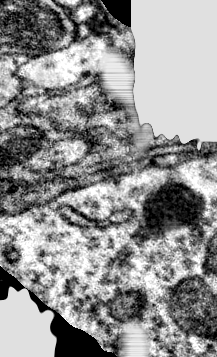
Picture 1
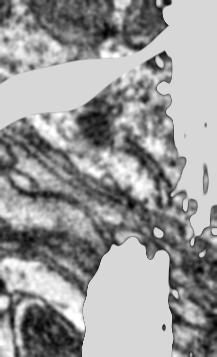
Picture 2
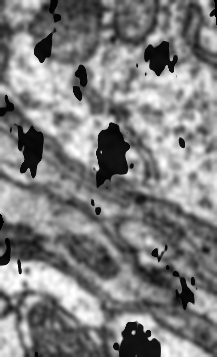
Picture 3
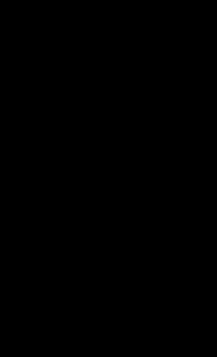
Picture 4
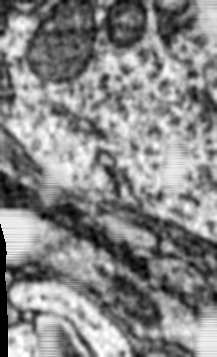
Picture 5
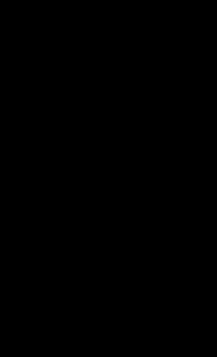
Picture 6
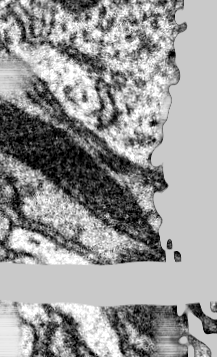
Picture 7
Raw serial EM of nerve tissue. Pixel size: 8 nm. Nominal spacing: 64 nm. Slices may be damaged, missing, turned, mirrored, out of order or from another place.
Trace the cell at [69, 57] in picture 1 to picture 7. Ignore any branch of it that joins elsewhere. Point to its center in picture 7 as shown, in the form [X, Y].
[92, 327]

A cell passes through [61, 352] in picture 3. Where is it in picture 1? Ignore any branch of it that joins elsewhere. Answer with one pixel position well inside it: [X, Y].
[7, 19]

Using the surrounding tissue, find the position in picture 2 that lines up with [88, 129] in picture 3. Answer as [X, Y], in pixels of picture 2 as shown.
[103, 143]

